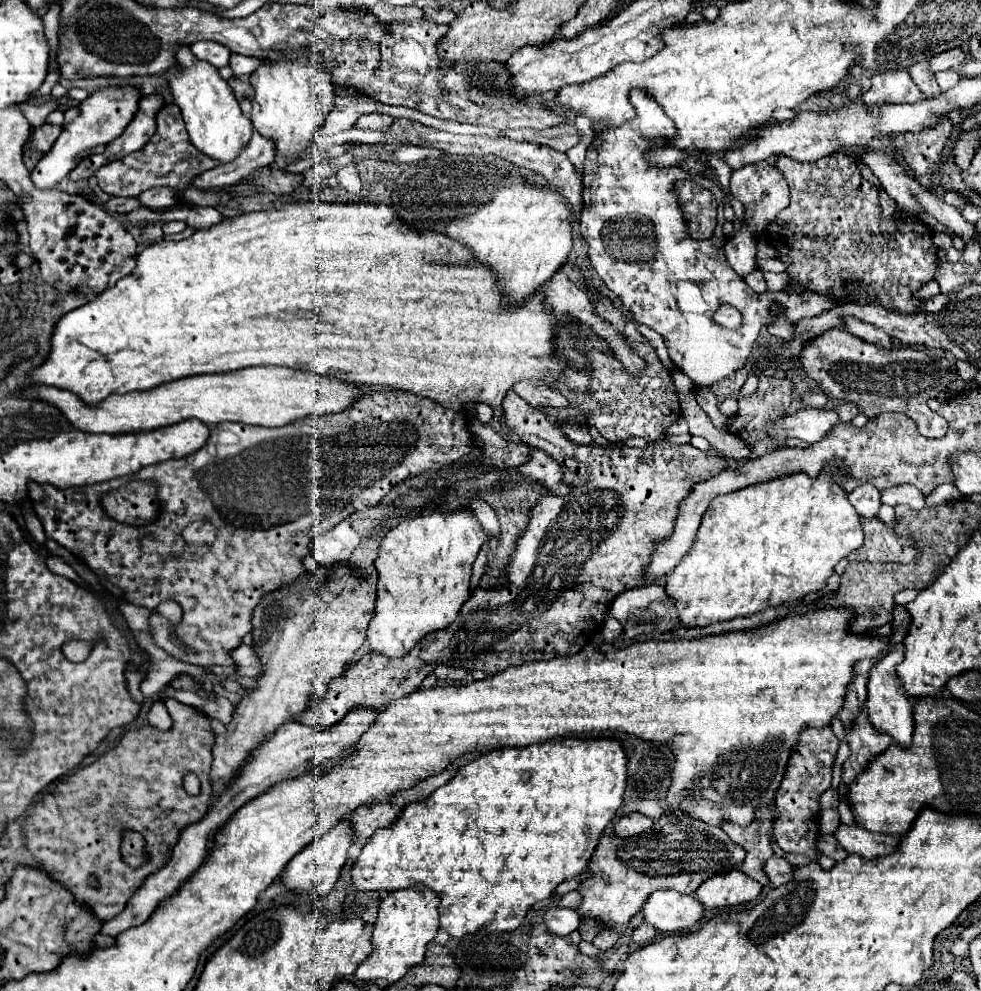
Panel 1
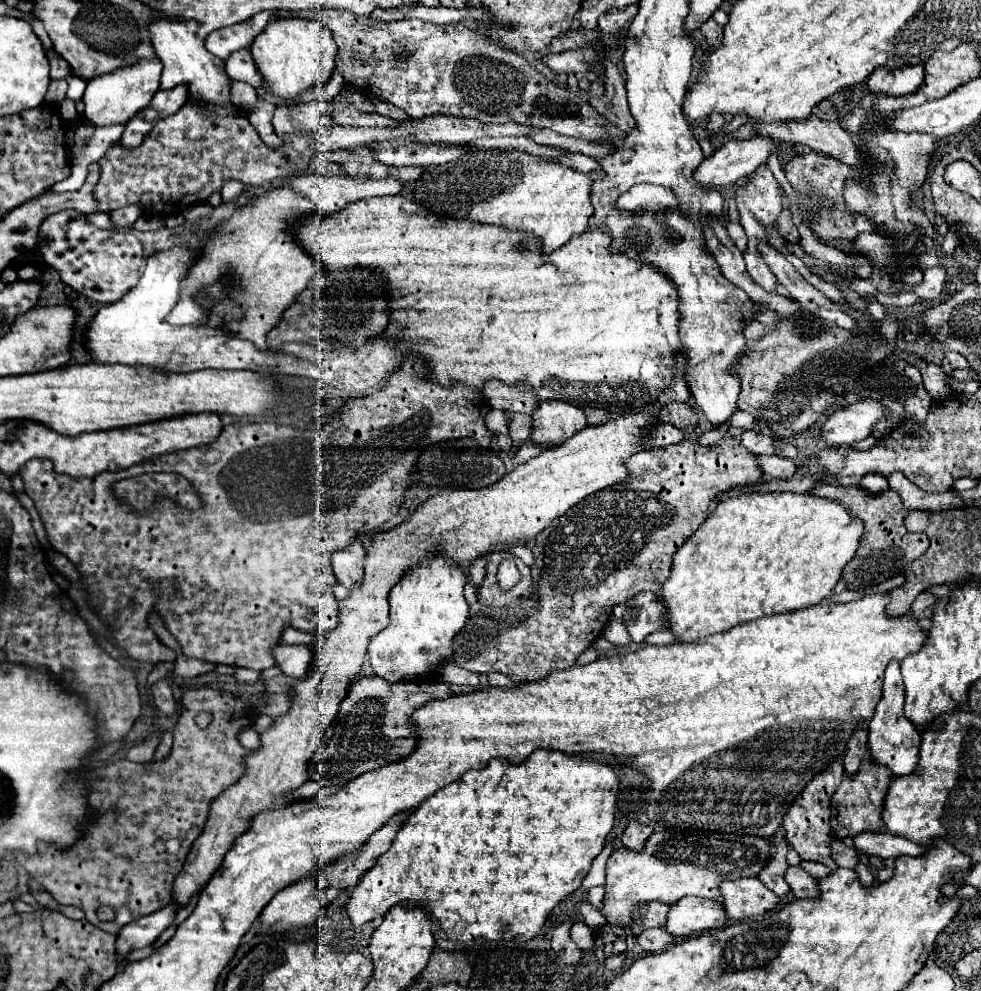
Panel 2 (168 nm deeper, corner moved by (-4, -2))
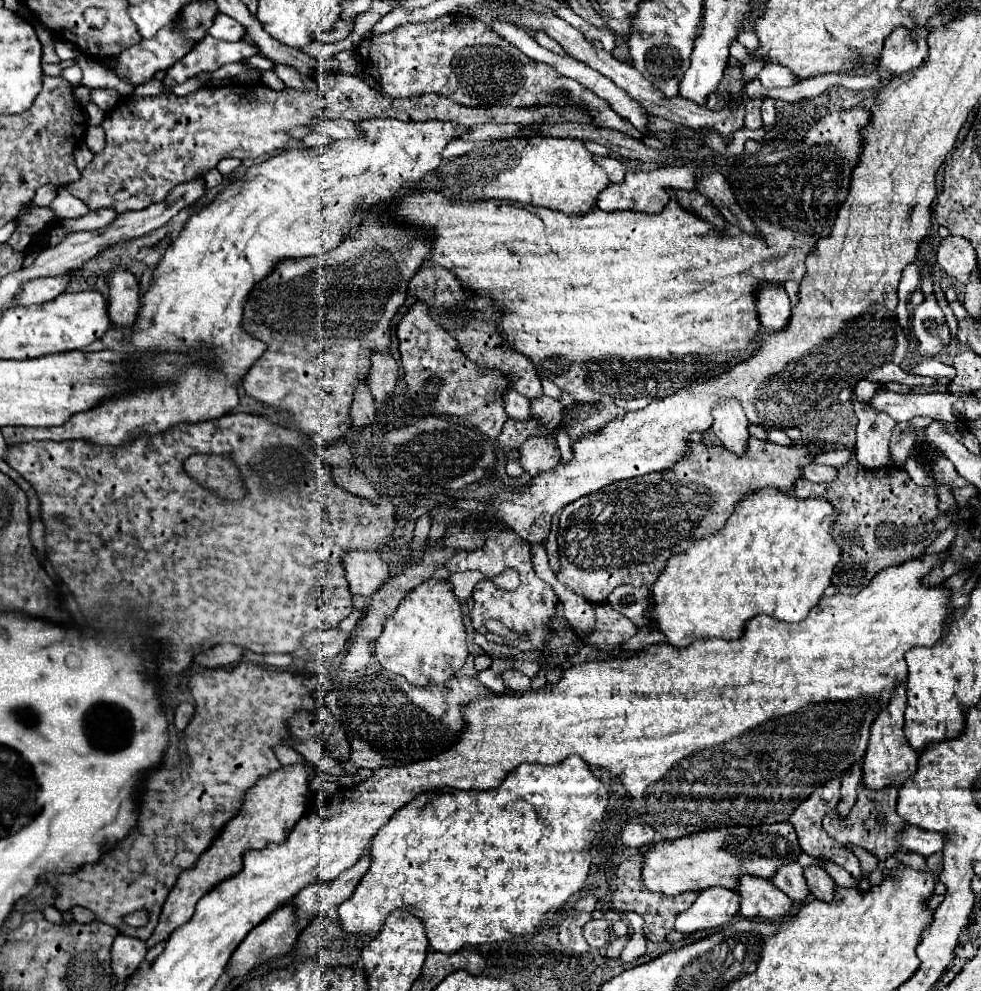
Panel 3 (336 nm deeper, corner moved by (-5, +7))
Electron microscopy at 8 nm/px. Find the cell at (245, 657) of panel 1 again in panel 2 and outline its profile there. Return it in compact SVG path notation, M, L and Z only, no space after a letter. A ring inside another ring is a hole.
M277 646L273 648L273 660L285 676L303 678L311 666L313 650L311 646Z

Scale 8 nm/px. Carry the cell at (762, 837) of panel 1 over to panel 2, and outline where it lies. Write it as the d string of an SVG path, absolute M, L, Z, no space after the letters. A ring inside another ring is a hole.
M777 832L771 840L777 840L777 852L773 852L773 860L769 860L769 864L757 874L757 878L769 888L773 890L777 896L787 896L789 892L789 886L785 884L783 880L783 872L787 868L787 862L785 862L785 854L787 854L787 844L785 844L785 838L781 832Z

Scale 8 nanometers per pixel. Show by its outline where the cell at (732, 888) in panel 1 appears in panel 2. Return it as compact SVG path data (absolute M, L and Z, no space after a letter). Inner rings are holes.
M757 878L723 882L721 898L723 898L725 914L731 920L745 920L759 916L781 902L781 898L773 894L769 888L765 888L765 884L761 884Z

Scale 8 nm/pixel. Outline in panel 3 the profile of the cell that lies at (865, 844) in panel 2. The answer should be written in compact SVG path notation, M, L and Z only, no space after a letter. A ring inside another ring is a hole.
M908 825L902 835L898 837L898 841L908 847L914 853L920 853L924 857L940 851L944 847L944 837L940 833L932 833L932 831L924 831L920 827Z

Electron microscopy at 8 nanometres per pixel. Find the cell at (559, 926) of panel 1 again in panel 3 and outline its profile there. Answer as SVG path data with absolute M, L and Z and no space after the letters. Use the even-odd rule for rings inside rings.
M604 919L588 921L584 925L584 939L588 941L588 945L592 949L602 951L608 945L608 941L610 941L610 925Z

